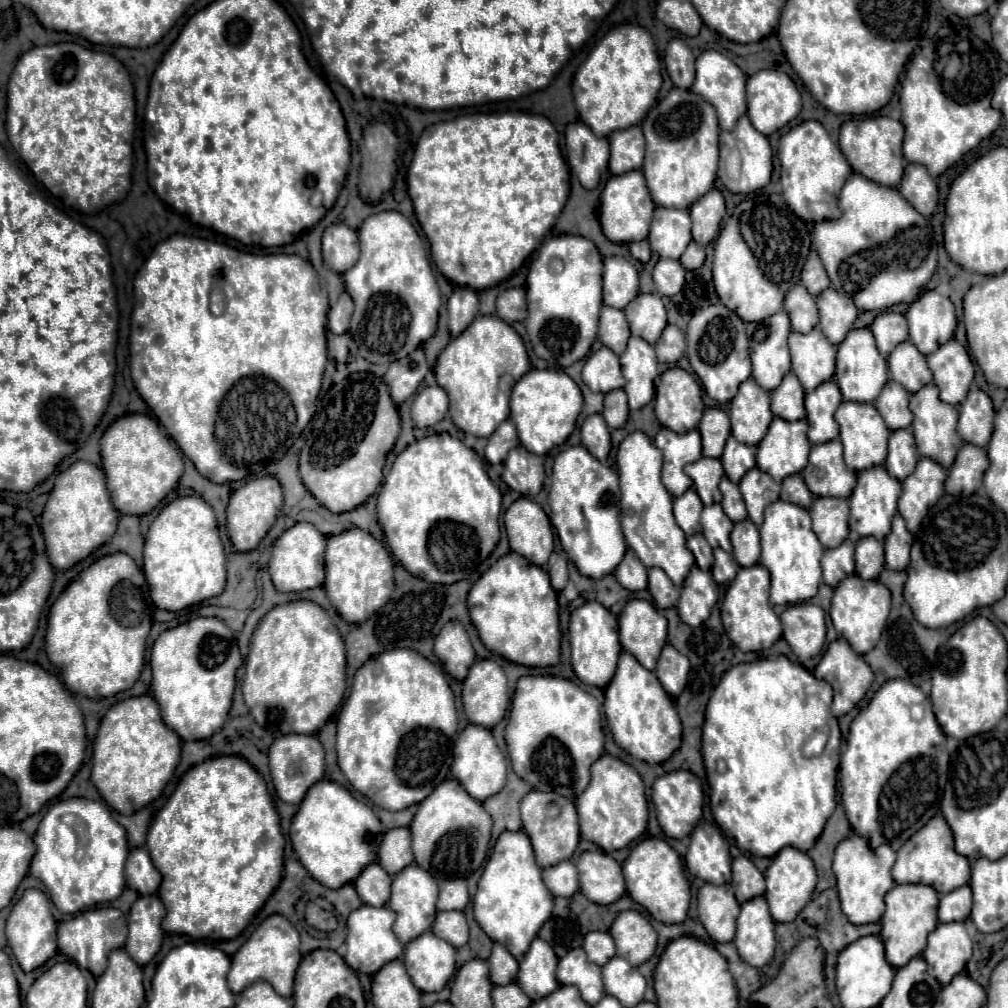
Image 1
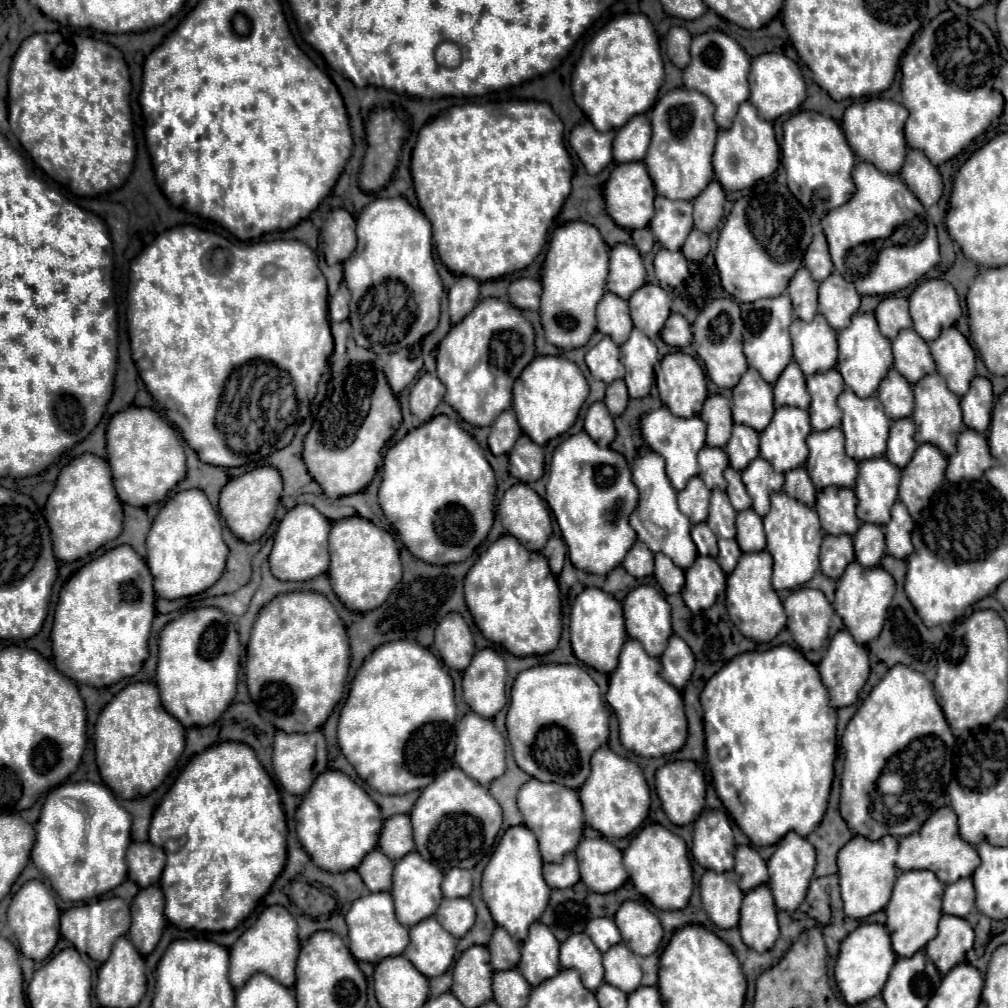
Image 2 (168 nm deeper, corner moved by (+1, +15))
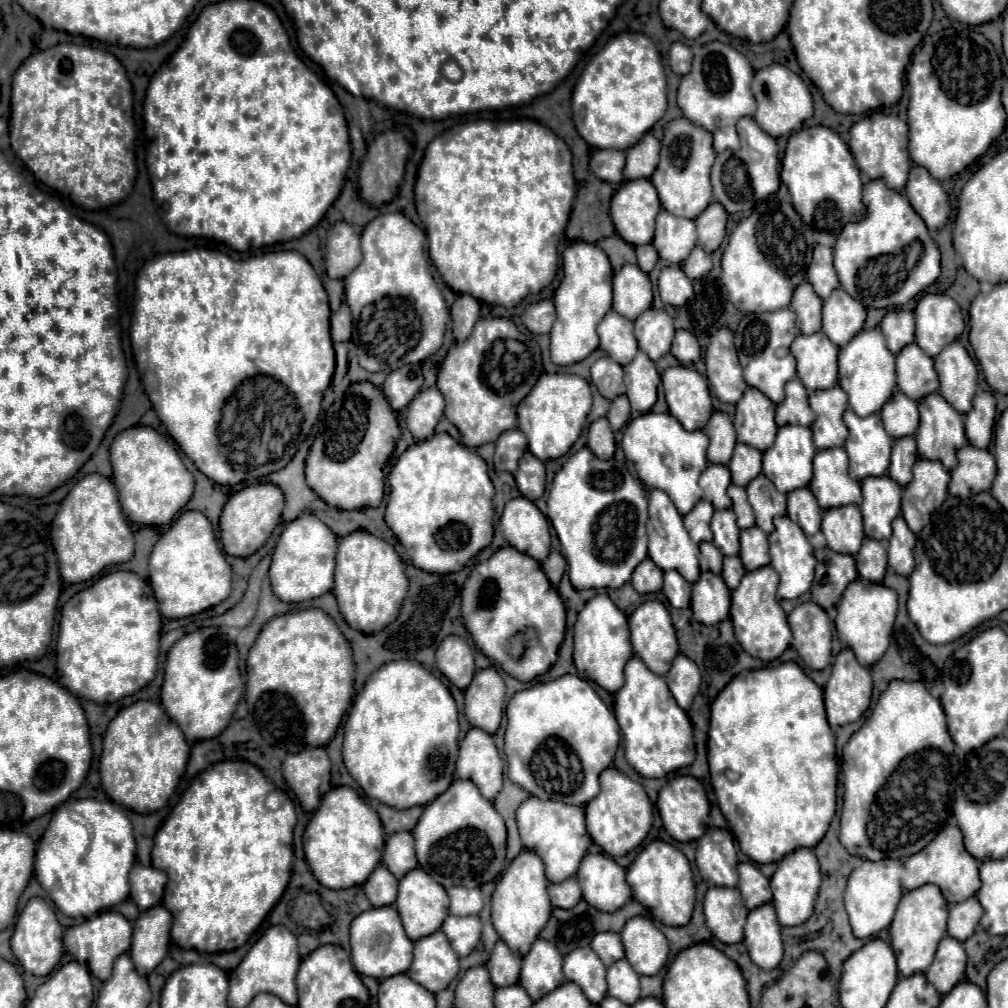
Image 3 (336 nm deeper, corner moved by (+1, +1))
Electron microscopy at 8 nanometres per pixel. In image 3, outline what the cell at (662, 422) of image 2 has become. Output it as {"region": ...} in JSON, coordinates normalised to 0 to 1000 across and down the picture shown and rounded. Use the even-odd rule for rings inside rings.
{"region":[[[643,409],[629,415],[621,423],[617,437],[617,446],[621,454],[629,460],[633,474],[641,480],[641,486],[659,486],[667,494],[675,512],[681,512],[698,492],[692,482],[692,474],[702,464],[700,444],[702,433],[696,427],[679,427],[675,419],[671,419],[671,415],[667,415],[667,411],[663,409]]]}

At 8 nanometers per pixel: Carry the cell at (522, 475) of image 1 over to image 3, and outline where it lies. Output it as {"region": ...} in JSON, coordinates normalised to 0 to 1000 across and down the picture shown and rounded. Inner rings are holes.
{"region":[[[526,448],[520,450],[510,474],[512,474],[514,486],[524,496],[534,496],[540,490],[540,478],[542,478],[540,460],[530,450]]]}

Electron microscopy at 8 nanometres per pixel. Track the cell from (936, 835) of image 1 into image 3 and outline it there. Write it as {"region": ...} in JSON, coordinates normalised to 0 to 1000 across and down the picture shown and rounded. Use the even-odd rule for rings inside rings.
{"region":[[[938,819],[933,823],[933,827],[917,841],[913,847],[907,847],[897,857],[899,865],[895,871],[895,879],[899,883],[913,881],[917,877],[929,877],[935,883],[935,889],[940,893],[940,897],[950,897],[960,893],[962,889],[972,883],[972,869],[970,869],[970,853],[962,849],[956,841],[956,829],[950,819]]]}

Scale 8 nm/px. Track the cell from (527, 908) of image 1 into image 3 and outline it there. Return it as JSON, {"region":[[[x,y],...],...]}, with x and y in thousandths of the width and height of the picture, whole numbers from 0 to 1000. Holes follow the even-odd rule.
{"region":[[[518,843],[498,865],[498,871],[492,877],[492,883],[488,887],[488,917],[494,929],[500,935],[504,935],[504,940],[510,946],[524,946],[528,935],[534,931],[536,923],[542,919],[546,911],[548,897],[544,895],[542,879],[544,873],[540,869],[540,857],[536,849],[526,843]]]}

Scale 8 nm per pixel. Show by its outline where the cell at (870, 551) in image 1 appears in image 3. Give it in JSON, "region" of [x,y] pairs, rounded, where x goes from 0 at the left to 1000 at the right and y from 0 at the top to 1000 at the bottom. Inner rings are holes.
{"region":[[[857,534],[853,548],[847,552],[853,573],[863,577],[875,577],[879,569],[879,540],[867,534]]]}

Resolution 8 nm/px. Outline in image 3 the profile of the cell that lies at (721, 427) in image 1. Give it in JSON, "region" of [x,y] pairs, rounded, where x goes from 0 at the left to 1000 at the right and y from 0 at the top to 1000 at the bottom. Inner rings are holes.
{"region":[[[708,409],[698,429],[704,435],[702,456],[706,460],[722,460],[730,442],[730,427],[724,413],[718,409]]]}

